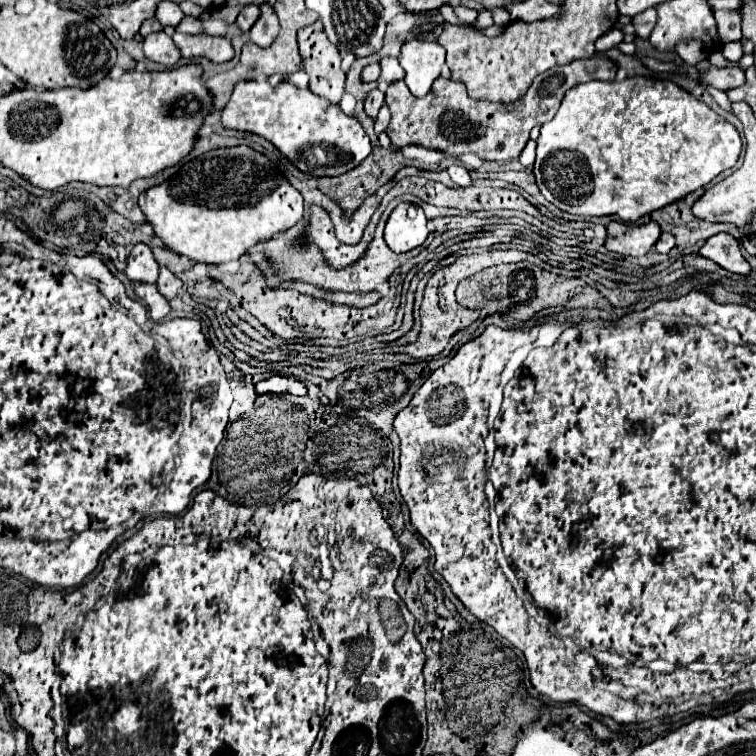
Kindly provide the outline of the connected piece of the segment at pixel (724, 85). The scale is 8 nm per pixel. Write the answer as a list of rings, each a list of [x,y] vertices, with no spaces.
[[[711,67],[709,73],[701,75],[701,79],[711,83],[713,87],[725,91],[725,93],[731,91],[731,89],[743,87],[747,83],[743,69],[717,69],[717,67]]]

